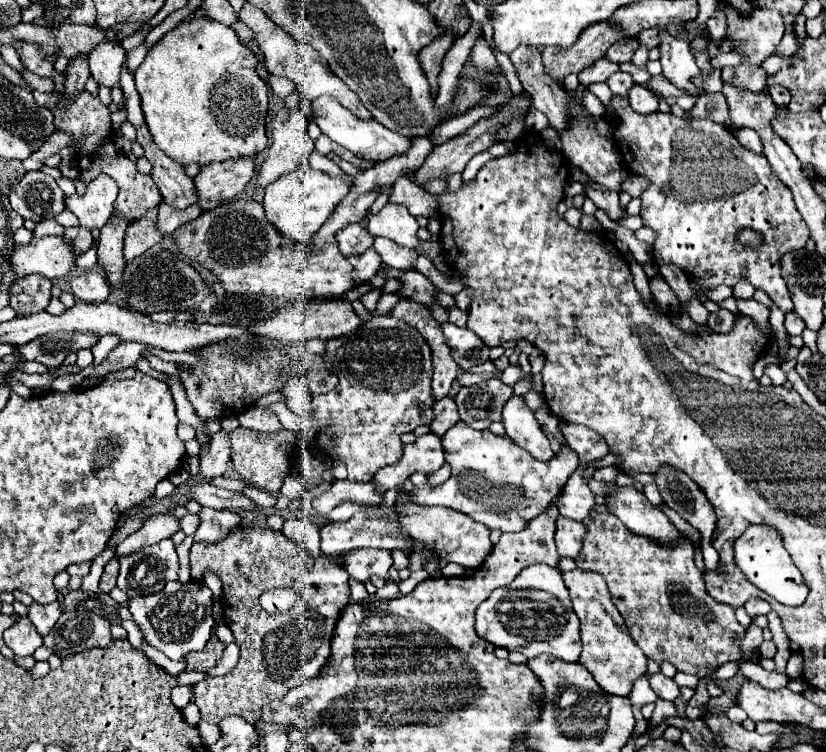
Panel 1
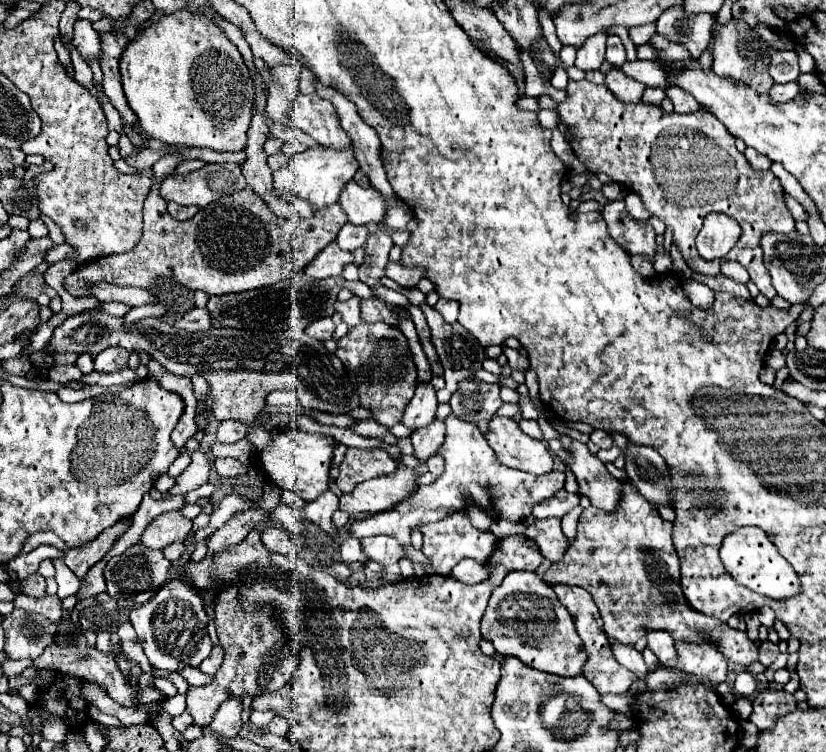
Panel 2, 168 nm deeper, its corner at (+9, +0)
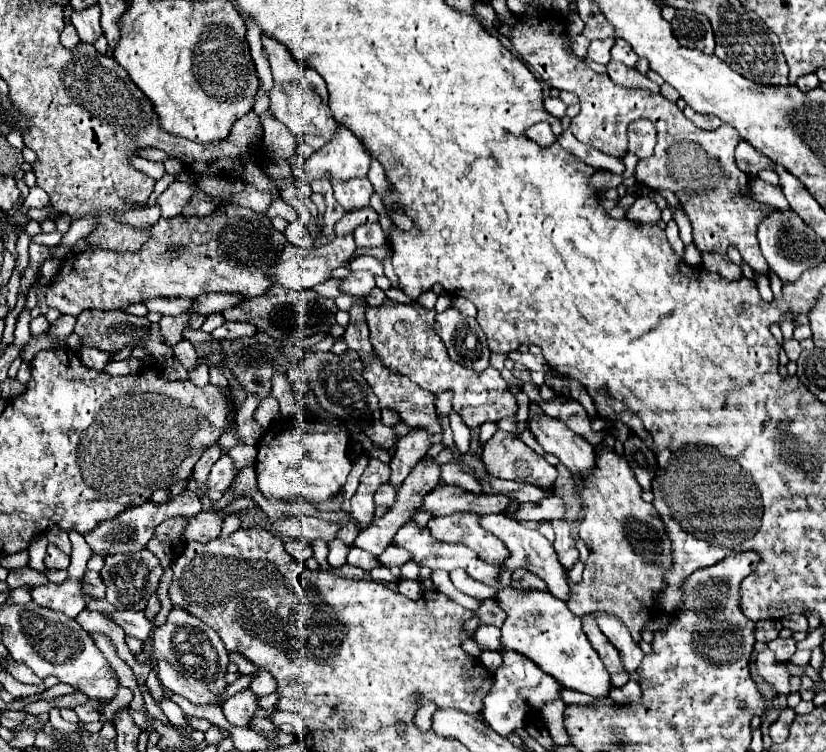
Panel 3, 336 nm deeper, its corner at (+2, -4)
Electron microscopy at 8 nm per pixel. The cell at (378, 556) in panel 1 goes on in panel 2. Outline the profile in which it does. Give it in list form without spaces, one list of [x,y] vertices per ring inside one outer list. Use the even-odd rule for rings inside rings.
[[[385,535],[363,539],[361,549],[363,549],[367,561],[375,561],[383,567],[395,565],[403,557],[401,545],[393,537],[385,537]]]

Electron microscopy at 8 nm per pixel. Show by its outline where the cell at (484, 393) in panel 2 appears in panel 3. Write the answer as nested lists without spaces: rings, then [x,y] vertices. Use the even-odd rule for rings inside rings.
[[[386,299],[380,307],[366,309],[366,321],[370,329],[370,341],[374,345],[376,355],[382,363],[396,375],[406,375],[420,389],[430,391],[434,395],[450,391],[452,407],[458,411],[468,427],[480,427],[486,421],[500,421],[504,417],[512,417],[518,411],[516,395],[510,393],[508,383],[502,379],[500,371],[488,367],[478,373],[474,369],[466,369],[450,359],[442,339],[432,329],[434,327],[434,309],[426,309],[420,303],[396,303]]]

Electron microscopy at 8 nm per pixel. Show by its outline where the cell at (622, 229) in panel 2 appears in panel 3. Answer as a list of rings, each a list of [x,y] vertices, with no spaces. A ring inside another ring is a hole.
[[[638,197],[636,203],[628,209],[626,217],[640,223],[656,223],[660,219],[660,209],[650,197]]]

